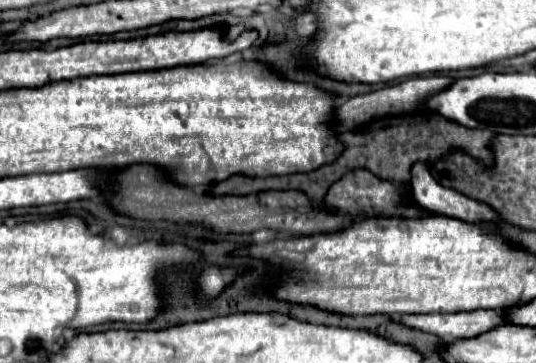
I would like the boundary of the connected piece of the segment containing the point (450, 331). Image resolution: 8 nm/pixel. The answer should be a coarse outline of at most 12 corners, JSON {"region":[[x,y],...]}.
{"region":[[503,311],[393,317],[443,341],[467,339],[503,325]]}

